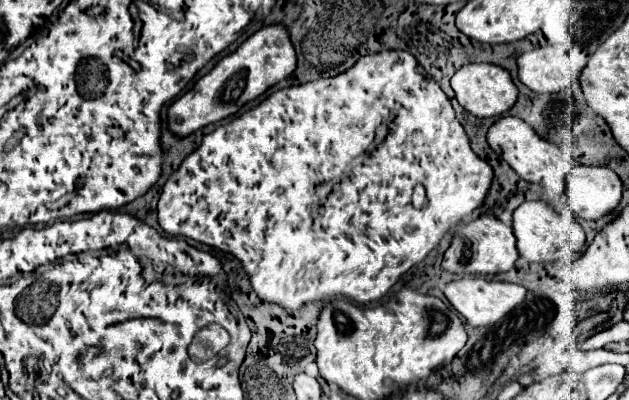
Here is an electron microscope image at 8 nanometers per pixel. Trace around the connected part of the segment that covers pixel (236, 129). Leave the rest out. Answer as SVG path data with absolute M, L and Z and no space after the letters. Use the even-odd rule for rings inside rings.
M384 50L372 56L362 56L348 72L342 72L340 76L310 80L304 84L276 90L258 106L246 110L242 116L234 118L224 126L218 126L214 132L204 136L198 150L186 156L180 168L162 186L162 198L158 202L158 224L170 236L194 238L196 242L214 246L222 252L236 256L242 262L242 268L248 274L250 286L256 296L262 302L278 304L286 312L296 312L310 302L328 302L330 298L338 296L350 298L356 304L366 304L382 298L400 280L404 272L422 262L428 252L440 244L440 240L452 226L456 226L464 216L478 210L488 194L492 178L492 166L486 160L480 160L476 152L472 152L470 138L458 122L450 98L442 92L436 80L432 80L432 76L428 76L428 72L420 68L420 62L410 52ZM418 182L426 188L426 200L422 208L414 208L410 204L412 188Z

